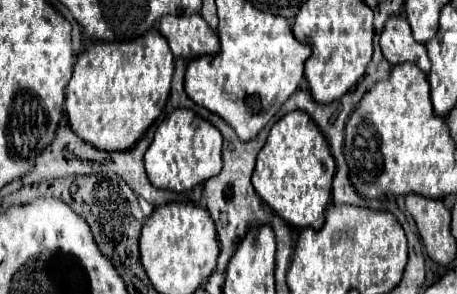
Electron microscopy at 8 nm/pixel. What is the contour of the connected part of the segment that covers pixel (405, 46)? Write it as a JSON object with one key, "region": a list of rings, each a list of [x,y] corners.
{"region":[[[390,17],[380,35],[380,47],[390,65],[398,63],[414,63],[424,73],[430,69],[430,59],[426,47],[412,37],[410,25],[404,17]]]}

